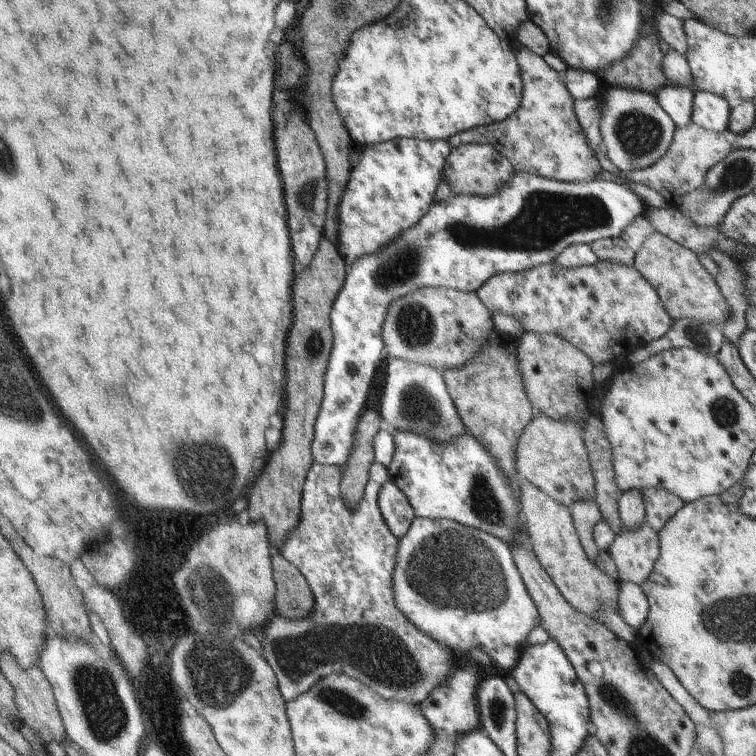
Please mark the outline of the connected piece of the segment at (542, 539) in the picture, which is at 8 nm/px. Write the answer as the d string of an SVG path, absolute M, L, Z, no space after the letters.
M520 478L518 483L529 545L546 572L552 577L562 596L575 609L598 620L618 637L632 642L636 629L621 616L620 604L618 604L621 580L615 582L589 559L566 505L560 504L528 479Z

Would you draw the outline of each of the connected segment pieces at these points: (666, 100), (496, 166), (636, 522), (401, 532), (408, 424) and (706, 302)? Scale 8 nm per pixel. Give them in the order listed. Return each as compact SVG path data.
M668 82L657 94L657 101L672 118L676 127L686 126L691 121L693 87L686 83Z
M476 143L460 145L452 150L442 172L454 195L475 197L491 197L498 193L513 179L514 173L510 160L500 150L496 150L496 146Z
M639 488L618 494L616 503L620 518L620 522L617 525L619 532L625 531L630 527L633 529L641 527L645 518L645 500Z
M390 480L384 483L378 495L378 504L390 530L401 538L408 534L413 520L417 517L413 505L405 495L404 490Z
M388 359L378 410L383 426L390 430L392 436L396 431L418 429L418 434L436 434L438 441L450 441L466 432L456 402L449 395L444 372L428 365Z
M655 231L638 248L633 266L657 289L658 296L664 301L674 322L678 319L696 319L718 326L729 322L733 310L729 308L720 286L700 263L698 255L685 245Z

